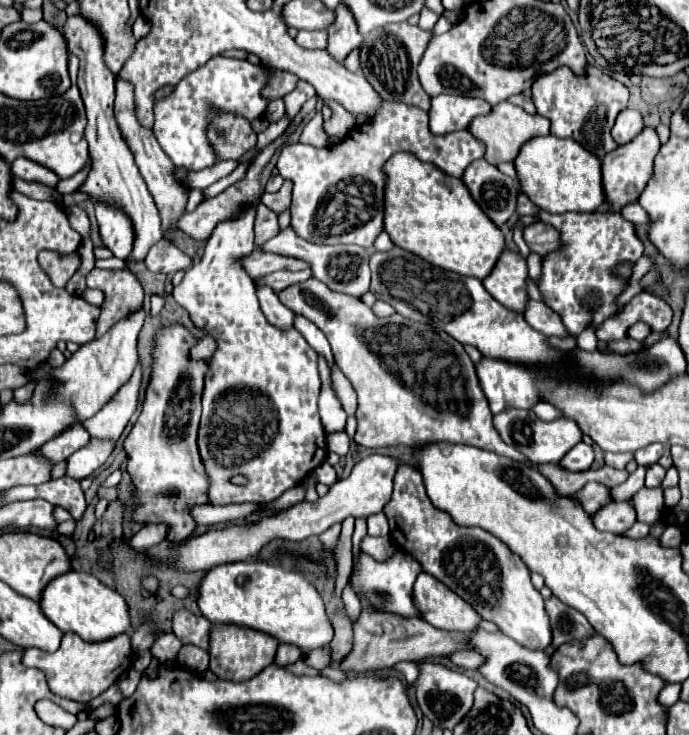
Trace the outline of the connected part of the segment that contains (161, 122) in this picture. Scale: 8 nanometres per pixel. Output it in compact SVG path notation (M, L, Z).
M212 57L206 65L192 71L184 77L174 93L154 105L154 135L164 149L164 153L174 161L174 165L188 167L192 171L200 171L212 167L216 163L214 151L206 141L206 125L214 117L216 109L232 111L248 121L262 117L266 113L268 101L262 99L260 89L266 85L266 71L246 59L230 59L230 57Z

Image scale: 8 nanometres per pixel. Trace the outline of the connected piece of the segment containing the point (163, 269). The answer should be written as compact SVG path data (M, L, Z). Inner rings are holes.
M162 237L158 245L154 245L146 257L146 267L152 273L176 273L190 265L190 257L186 257L168 237Z

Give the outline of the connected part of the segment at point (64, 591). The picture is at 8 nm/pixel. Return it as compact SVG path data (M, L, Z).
M68 571L44 587L38 601L42 613L64 633L78 633L84 641L106 641L120 633L132 633L126 601L110 587L100 583L94 575L84 571Z

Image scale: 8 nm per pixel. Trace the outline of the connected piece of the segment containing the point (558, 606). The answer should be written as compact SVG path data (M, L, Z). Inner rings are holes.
M550 597L546 601L546 613L550 615L550 621L552 621L552 635L554 635L552 645L554 647L560 647L562 643L568 643L574 639L584 641L594 635L594 629L590 627L588 619L582 613L574 611L572 607L564 605L556 597Z

